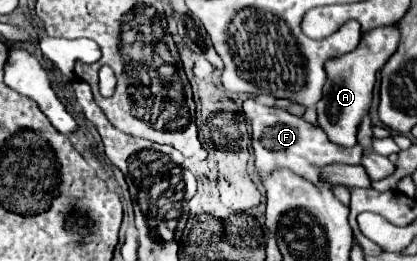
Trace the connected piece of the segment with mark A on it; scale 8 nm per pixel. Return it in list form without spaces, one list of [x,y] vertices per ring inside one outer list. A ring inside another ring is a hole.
[[[380,27],[366,33],[360,45],[336,61],[328,61],[326,73],[328,81],[324,85],[324,97],[318,101],[318,125],[324,129],[328,139],[340,147],[354,147],[358,125],[372,101],[372,87],[376,81],[376,71],[384,67],[384,63],[398,49],[400,31],[396,27]]]

